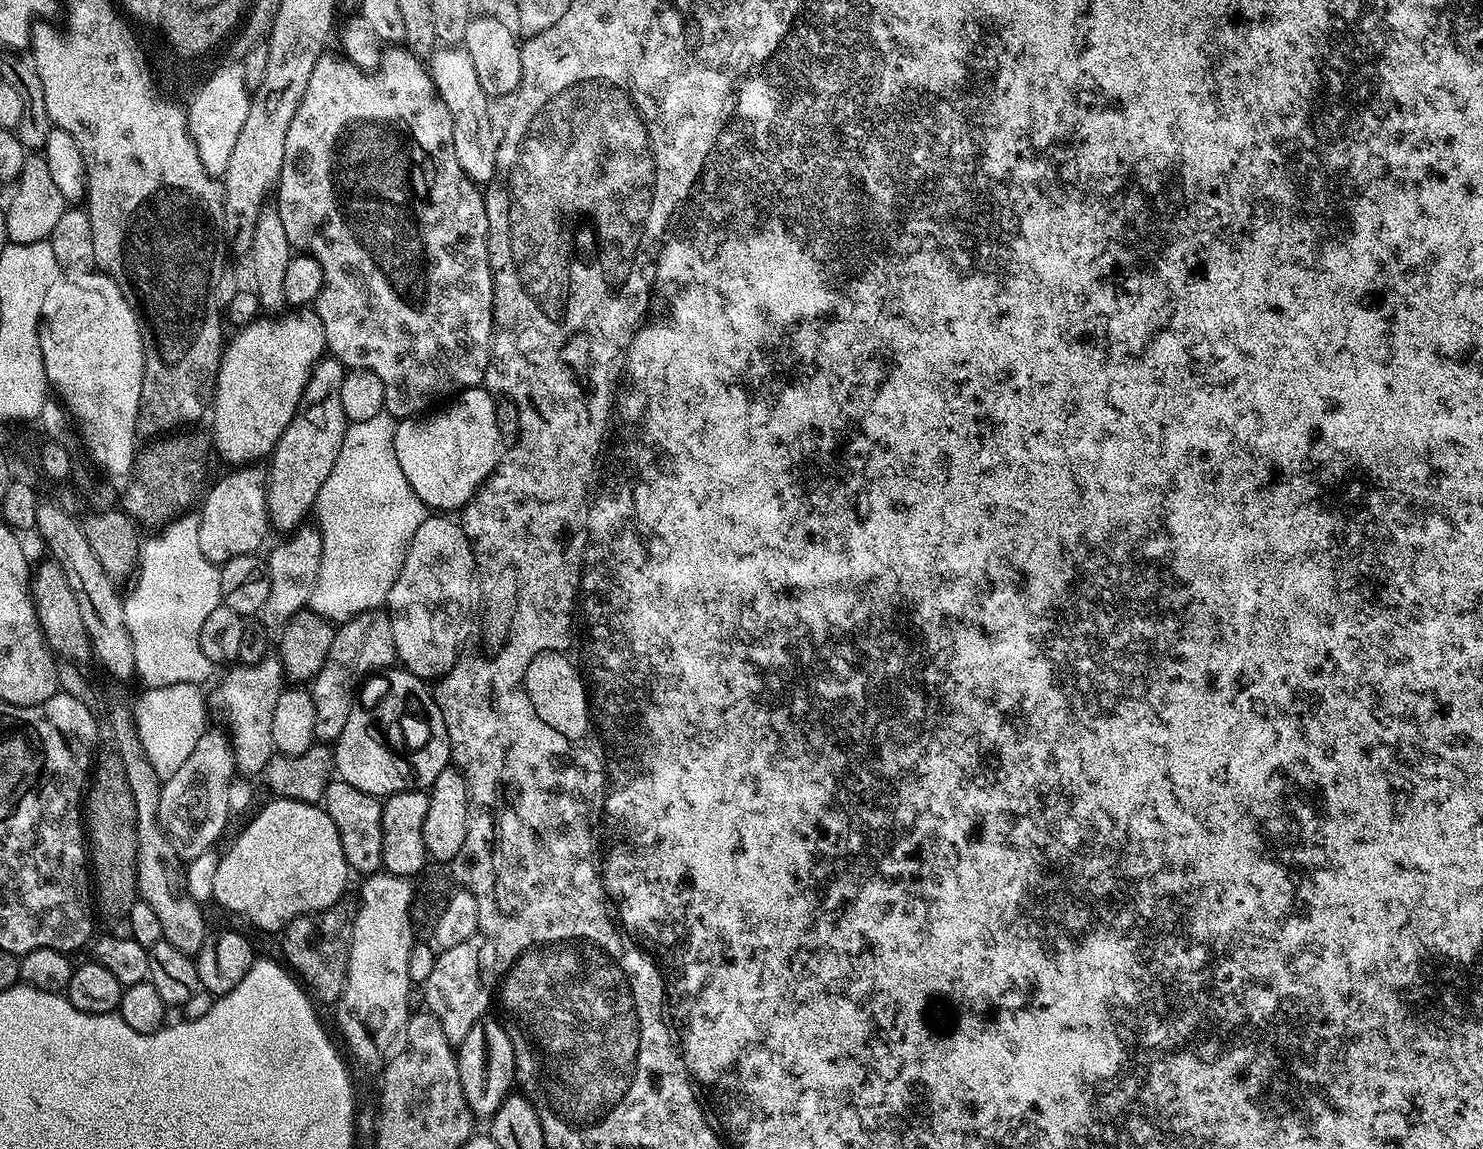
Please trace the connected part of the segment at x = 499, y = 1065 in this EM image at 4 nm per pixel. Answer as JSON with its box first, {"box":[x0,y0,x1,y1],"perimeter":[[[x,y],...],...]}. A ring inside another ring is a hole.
{"box":[458,1014,517,1118],"perimeter":[[[486,1014],[474,1022],[474,1030],[458,1046],[458,1078],[462,1078],[462,1092],[472,1110],[473,1117],[490,1118],[502,1106],[502,1102],[513,1091],[512,1082],[517,1079],[514,1062],[514,1046],[508,1037],[507,1027],[499,1019]],[[500,1023],[500,1024],[499,1024]]]}

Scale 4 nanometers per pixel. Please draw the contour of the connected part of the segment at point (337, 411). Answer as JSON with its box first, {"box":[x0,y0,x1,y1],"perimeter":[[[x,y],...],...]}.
{"box":[266,358,350,532],"perimeter":[[[321,358],[318,361],[302,390],[302,398],[298,402],[298,410],[290,426],[286,426],[282,438],[272,452],[270,457],[272,465],[267,465],[266,468],[266,491],[268,518],[273,529],[282,528],[282,531],[288,532],[305,521],[304,514],[315,509],[318,490],[322,490],[322,482],[326,482],[330,470],[334,470],[334,462],[338,462],[338,450],[342,450],[342,438],[350,423],[342,410],[342,382],[345,371],[344,365],[335,358]]]}

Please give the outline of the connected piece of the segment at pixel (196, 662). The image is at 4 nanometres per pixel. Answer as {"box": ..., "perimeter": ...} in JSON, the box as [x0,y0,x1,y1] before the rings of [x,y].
{"box":[124,510,221,688],"perimeter":[[[189,510],[174,520],[169,520],[149,540],[140,545],[138,567],[134,572],[136,585],[132,593],[124,596],[124,613],[130,638],[134,642],[136,676],[144,679],[147,687],[160,688],[172,683],[194,683],[203,685],[214,672],[214,665],[206,654],[202,654],[200,635],[206,618],[221,604],[220,568],[212,564],[198,546],[199,511]]]}

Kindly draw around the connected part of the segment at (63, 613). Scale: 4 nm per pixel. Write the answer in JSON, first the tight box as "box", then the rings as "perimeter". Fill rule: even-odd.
{"box":[30,558,92,666],"perimeter":[[[46,558],[37,568],[35,565],[30,576],[30,587],[32,605],[36,608],[40,629],[48,647],[61,661],[72,666],[84,666],[87,660],[91,661],[92,643],[86,634],[86,622],[82,622],[82,610],[78,610],[78,598],[74,598],[74,590],[70,590],[70,582],[66,582],[62,566],[56,564],[52,558]]]}

